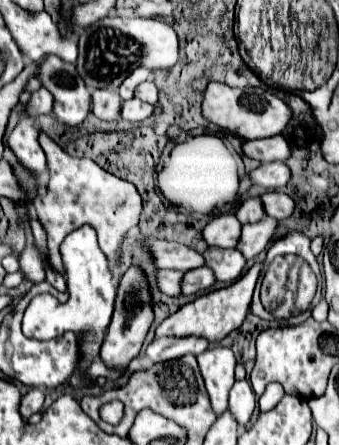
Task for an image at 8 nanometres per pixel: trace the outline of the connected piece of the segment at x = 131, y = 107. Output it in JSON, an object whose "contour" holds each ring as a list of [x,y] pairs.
{"contour":[[[132,99],[132,101],[124,101],[122,103],[122,119],[126,121],[144,121],[154,113],[154,105],[144,103],[140,99]]]}

